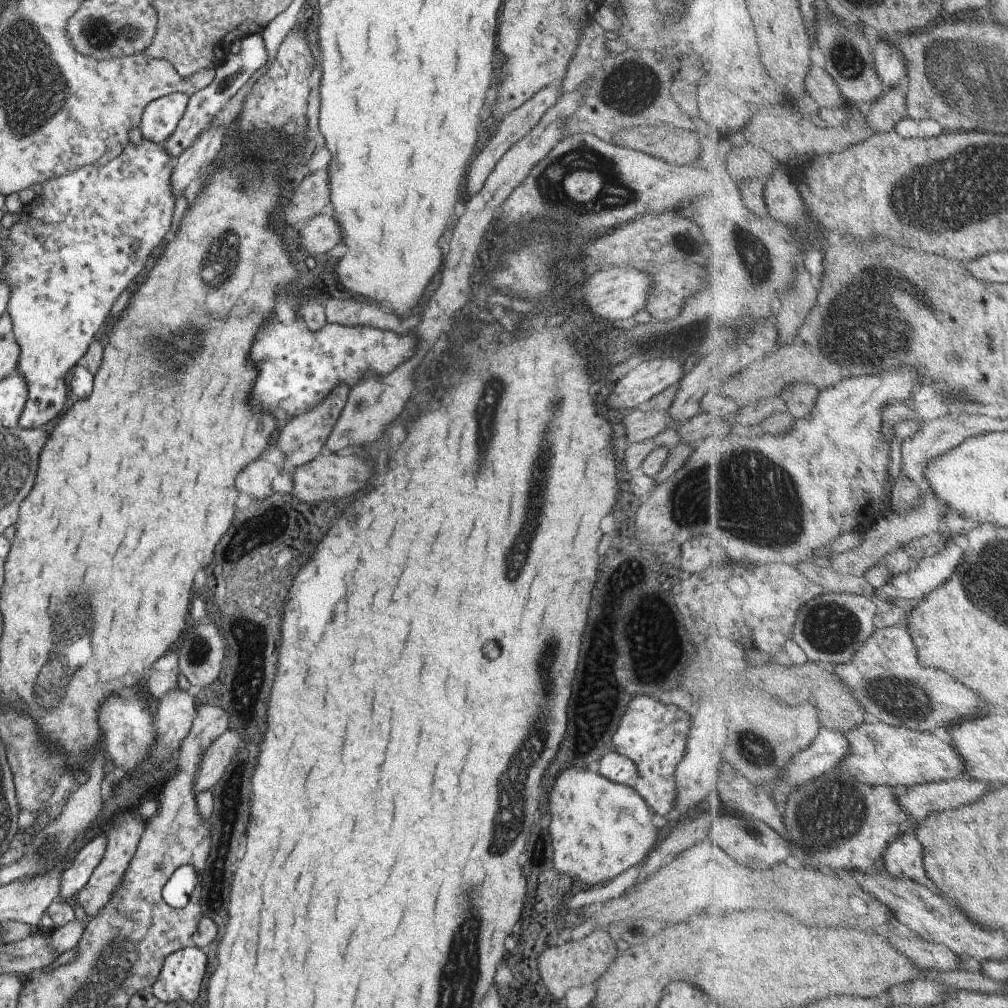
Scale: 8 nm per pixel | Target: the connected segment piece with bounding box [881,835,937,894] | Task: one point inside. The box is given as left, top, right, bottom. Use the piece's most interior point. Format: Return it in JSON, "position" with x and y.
{"position":[904,859]}

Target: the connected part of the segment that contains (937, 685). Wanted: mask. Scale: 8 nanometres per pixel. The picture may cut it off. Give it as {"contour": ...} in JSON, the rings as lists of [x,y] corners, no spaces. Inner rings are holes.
{"contour":[[[904,622],[879,628],[848,662],[835,665],[836,674],[861,701],[867,718],[916,731],[943,733],[953,723],[977,712],[977,694],[945,672],[920,664],[915,641]]]}

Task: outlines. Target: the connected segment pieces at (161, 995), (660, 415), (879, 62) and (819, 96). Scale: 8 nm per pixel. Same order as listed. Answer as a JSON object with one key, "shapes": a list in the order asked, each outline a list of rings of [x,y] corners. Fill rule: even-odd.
{"shapes":[[[[191,946],[176,950],[163,959],[159,974],[151,986],[160,1005],[177,999],[191,1004],[197,998],[205,974],[205,955],[205,950]]],[[[629,410],[616,419],[623,425],[625,440],[629,445],[651,440],[666,427],[673,427],[666,412],[646,413],[641,410]]],[[[879,39],[874,44],[877,72],[885,87],[894,87],[908,76],[907,64],[901,50],[887,39]]],[[[812,65],[806,78],[806,94],[813,97],[819,108],[843,108],[845,98],[835,79],[825,67]]]]}

